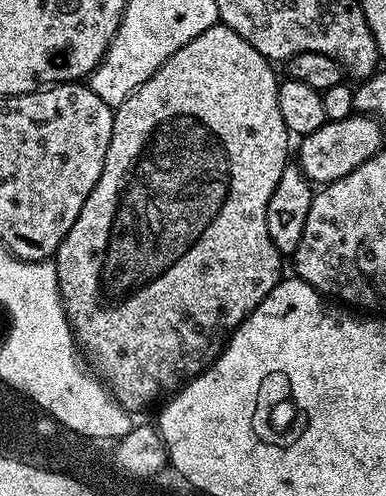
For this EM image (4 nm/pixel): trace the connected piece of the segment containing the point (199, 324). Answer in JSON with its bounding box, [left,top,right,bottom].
[53,22,289,414]

